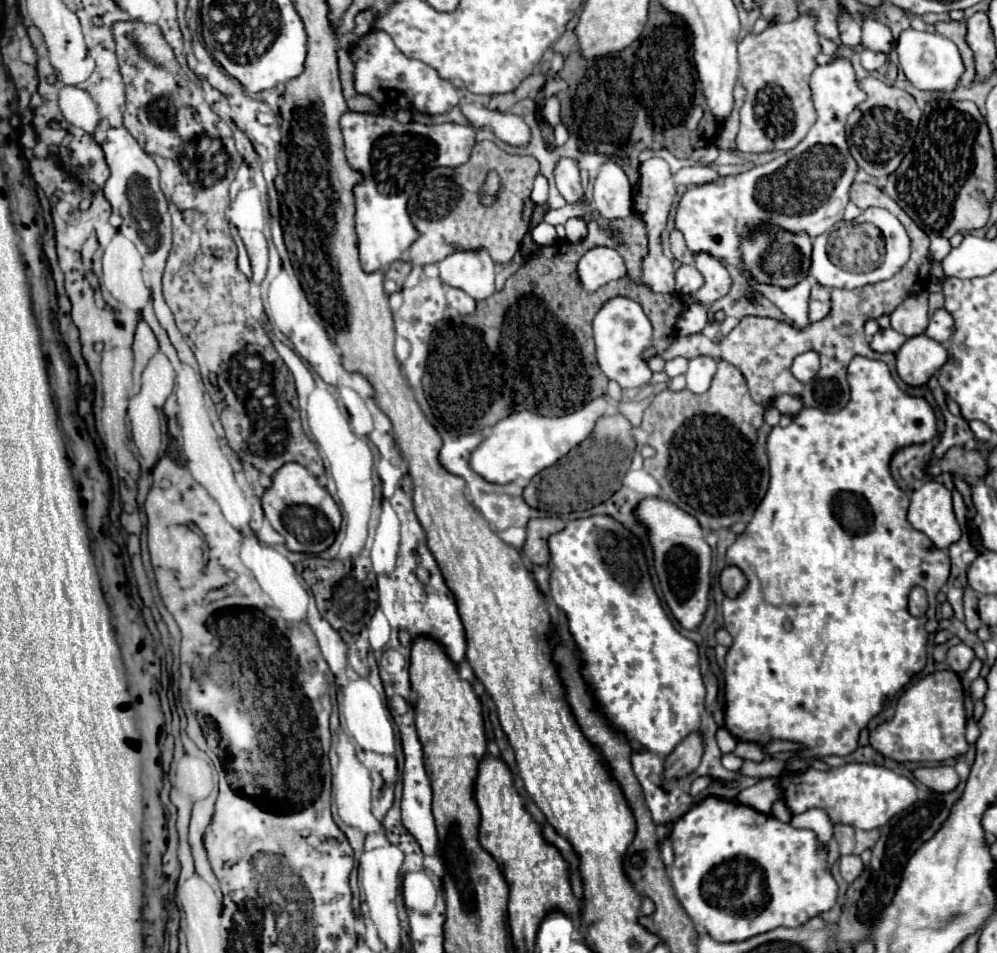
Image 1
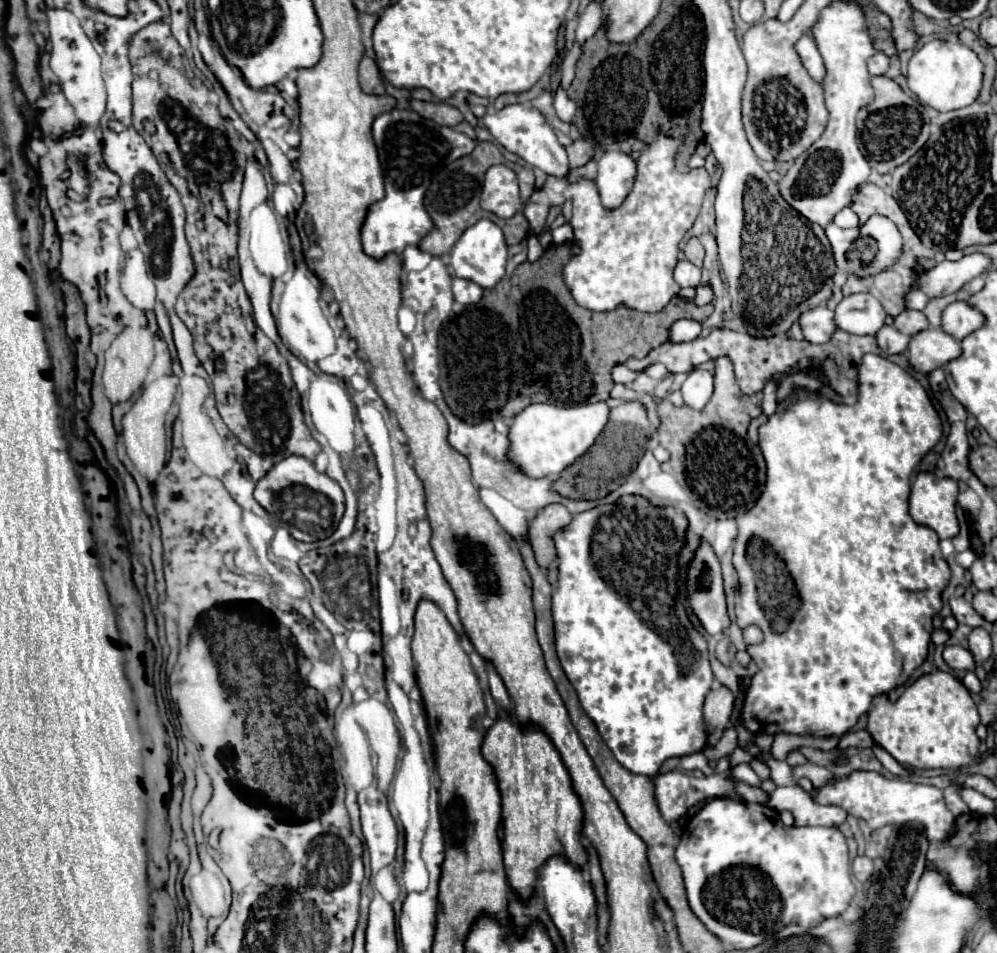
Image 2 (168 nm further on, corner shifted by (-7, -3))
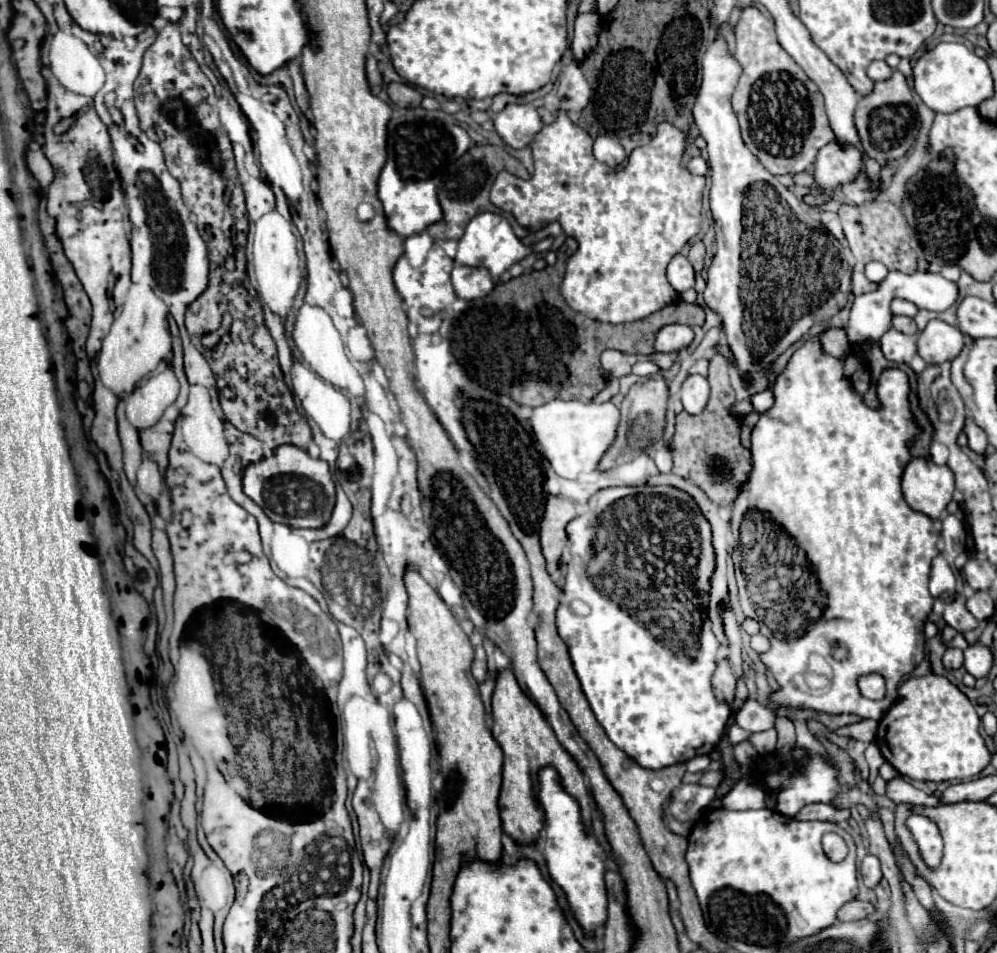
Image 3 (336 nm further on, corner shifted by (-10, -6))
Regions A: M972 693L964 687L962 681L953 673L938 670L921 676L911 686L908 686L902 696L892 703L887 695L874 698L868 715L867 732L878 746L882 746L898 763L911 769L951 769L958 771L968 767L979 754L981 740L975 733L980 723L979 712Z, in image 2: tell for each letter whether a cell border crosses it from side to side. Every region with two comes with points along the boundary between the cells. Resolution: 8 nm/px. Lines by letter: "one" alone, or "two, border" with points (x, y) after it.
A: one

